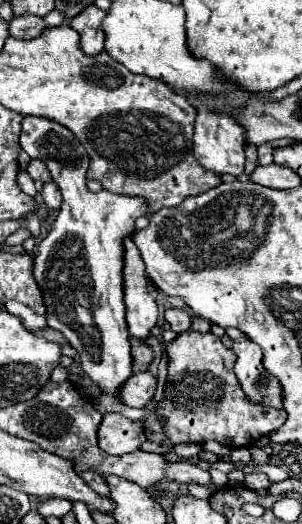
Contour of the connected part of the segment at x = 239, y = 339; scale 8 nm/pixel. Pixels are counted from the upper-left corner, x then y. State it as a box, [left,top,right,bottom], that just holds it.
[226,328,284,410]

